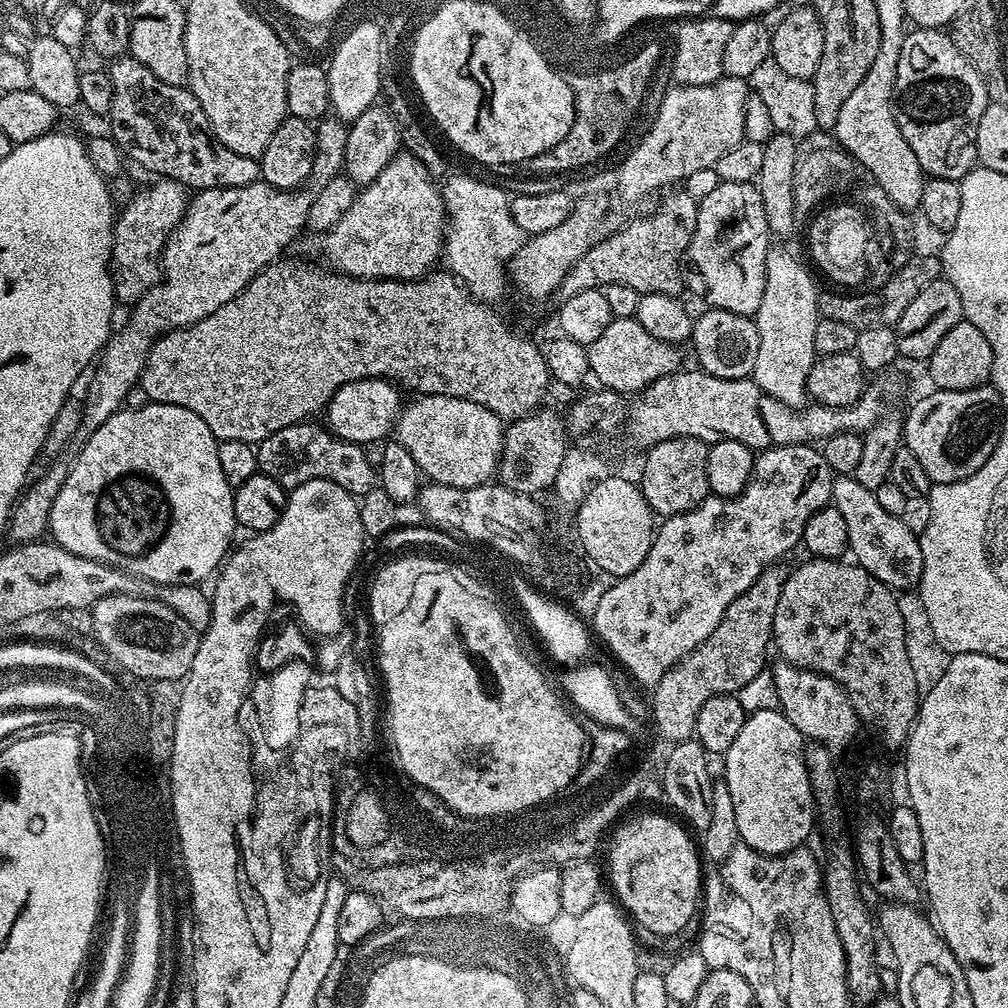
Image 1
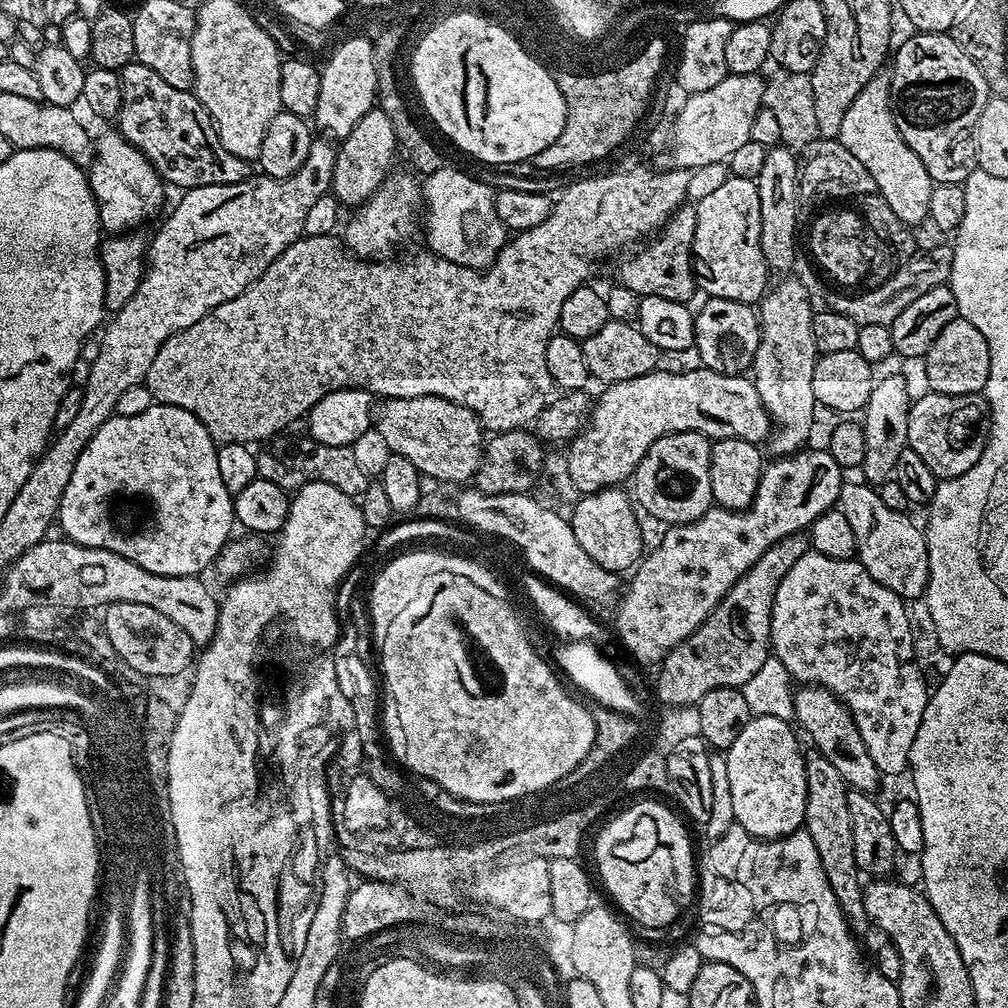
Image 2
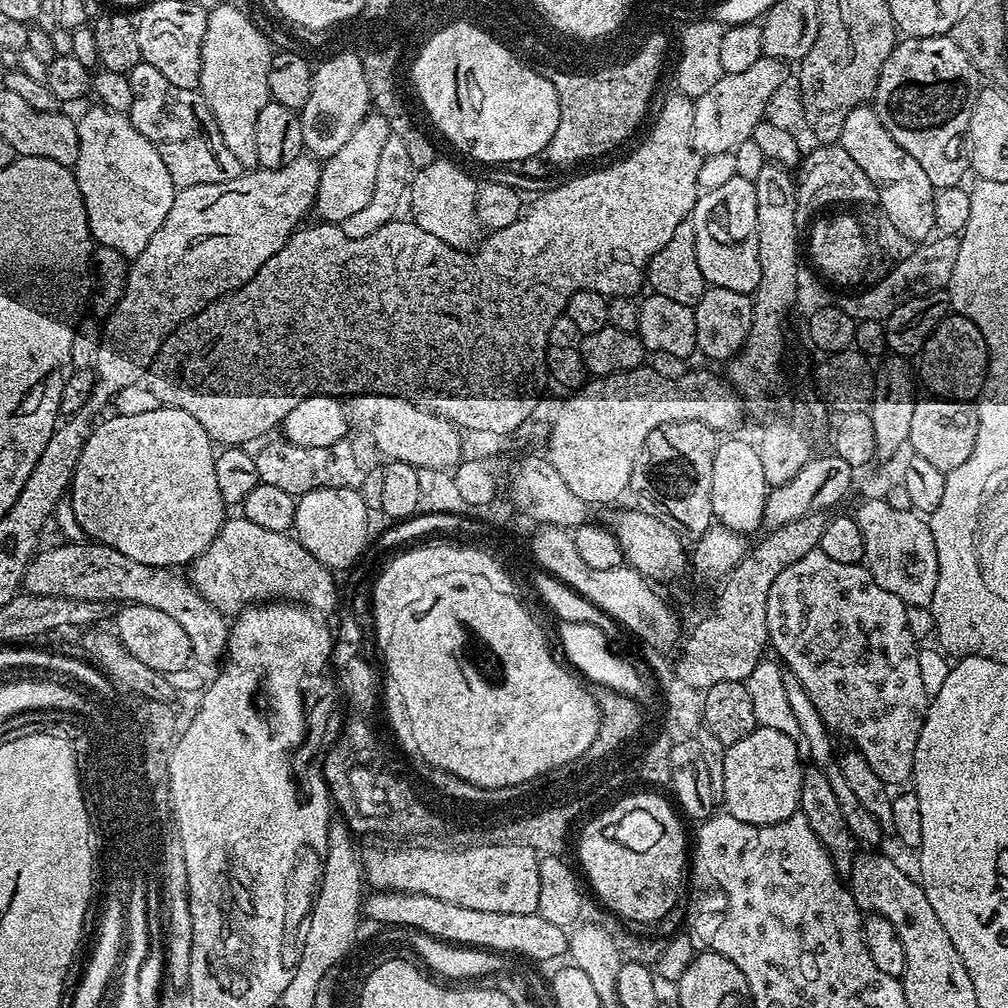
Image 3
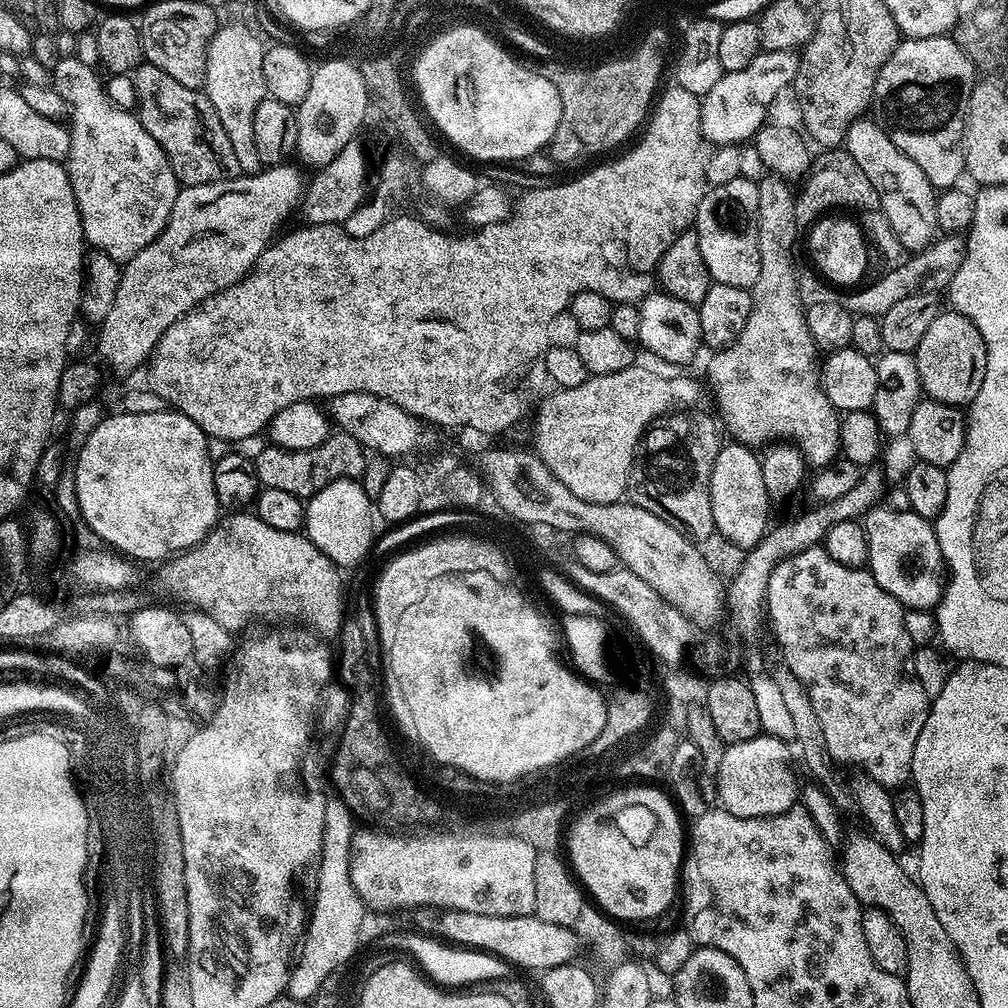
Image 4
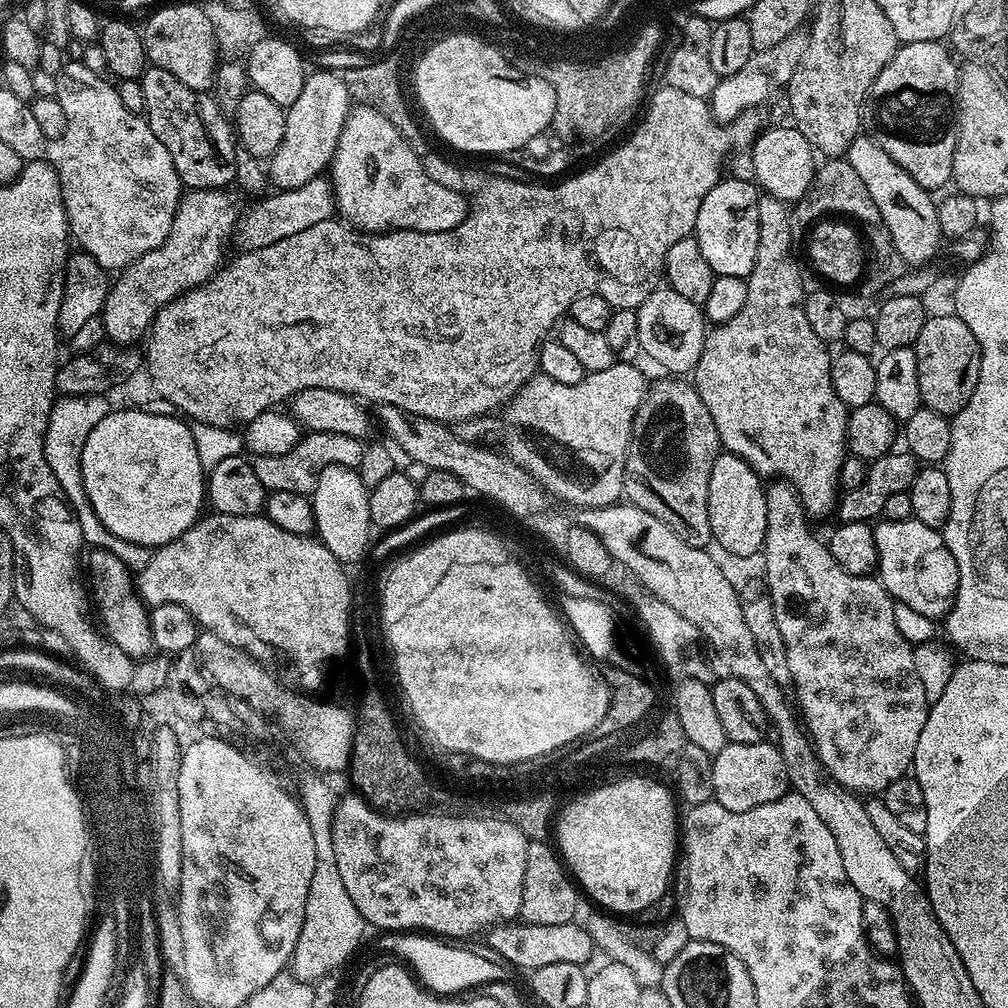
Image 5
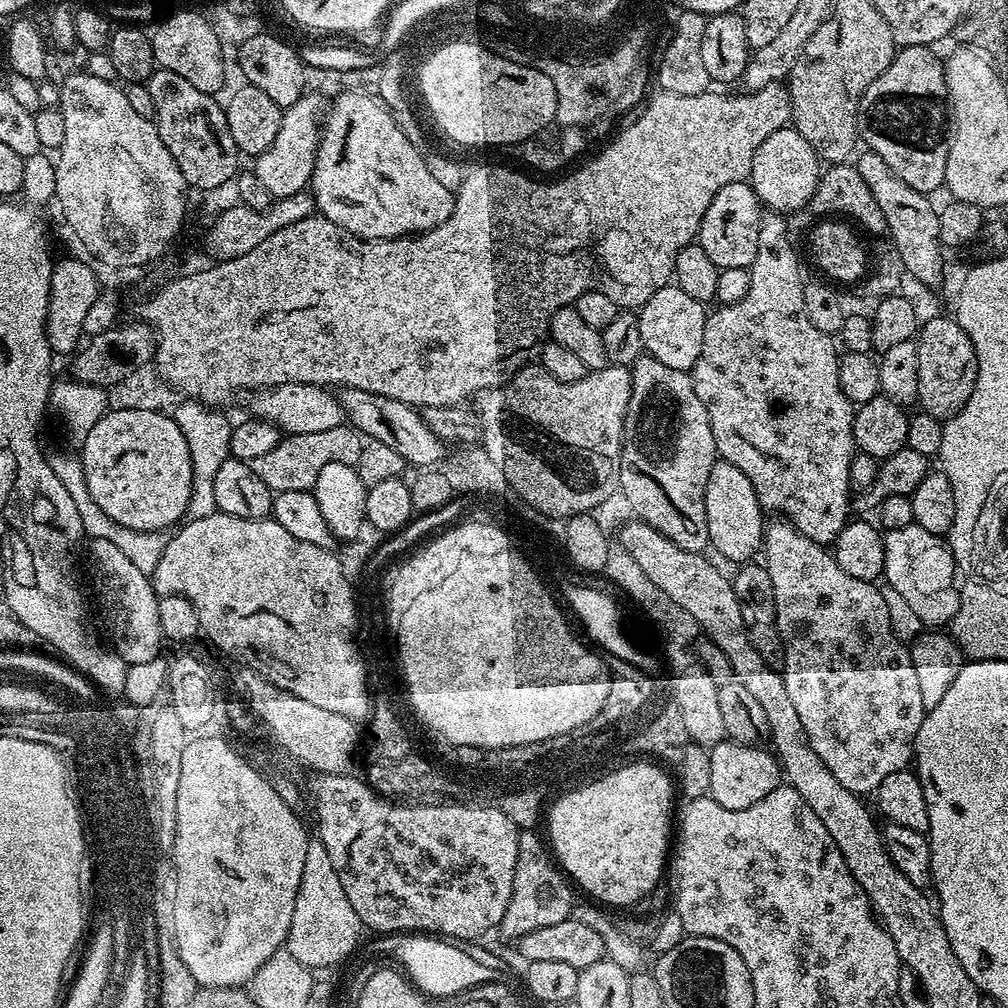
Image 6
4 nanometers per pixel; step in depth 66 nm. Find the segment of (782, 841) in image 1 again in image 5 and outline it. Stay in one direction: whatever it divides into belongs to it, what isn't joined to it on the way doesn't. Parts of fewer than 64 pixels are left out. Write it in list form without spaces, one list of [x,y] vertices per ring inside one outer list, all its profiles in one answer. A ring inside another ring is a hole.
[[[775,743],[729,744],[712,756],[713,797],[726,810],[741,812],[754,810],[754,806],[766,806],[789,791],[786,762],[782,760],[780,749]]]

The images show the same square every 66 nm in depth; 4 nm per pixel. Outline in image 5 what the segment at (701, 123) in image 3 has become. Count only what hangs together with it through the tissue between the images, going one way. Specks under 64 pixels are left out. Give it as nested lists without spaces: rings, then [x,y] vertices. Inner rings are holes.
[[[801,30],[790,34],[790,38],[782,38],[782,42],[778,42],[778,46],[770,46],[770,50],[762,50],[761,52],[753,51],[750,62],[746,62],[746,66],[742,66],[742,70],[738,70],[738,74],[730,74],[729,76],[717,79],[716,88],[710,97],[713,118],[717,122],[737,120],[740,116],[756,110],[759,104],[766,103],[779,88],[780,91],[787,89],[790,78],[794,78],[794,70],[798,70],[798,62],[802,62],[802,54],[806,54],[807,45],[808,32]]]

